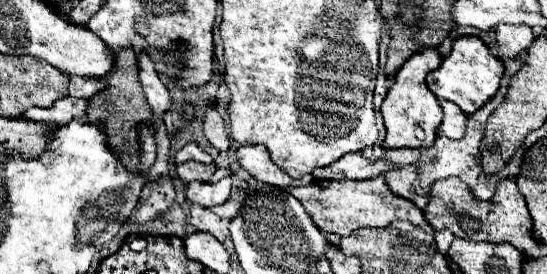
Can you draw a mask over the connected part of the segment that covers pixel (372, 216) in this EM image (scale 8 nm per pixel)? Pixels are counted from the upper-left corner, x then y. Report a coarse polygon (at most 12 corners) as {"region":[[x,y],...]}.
{"region":[[383,177],[287,187],[323,233],[407,219],[435,233]]}

